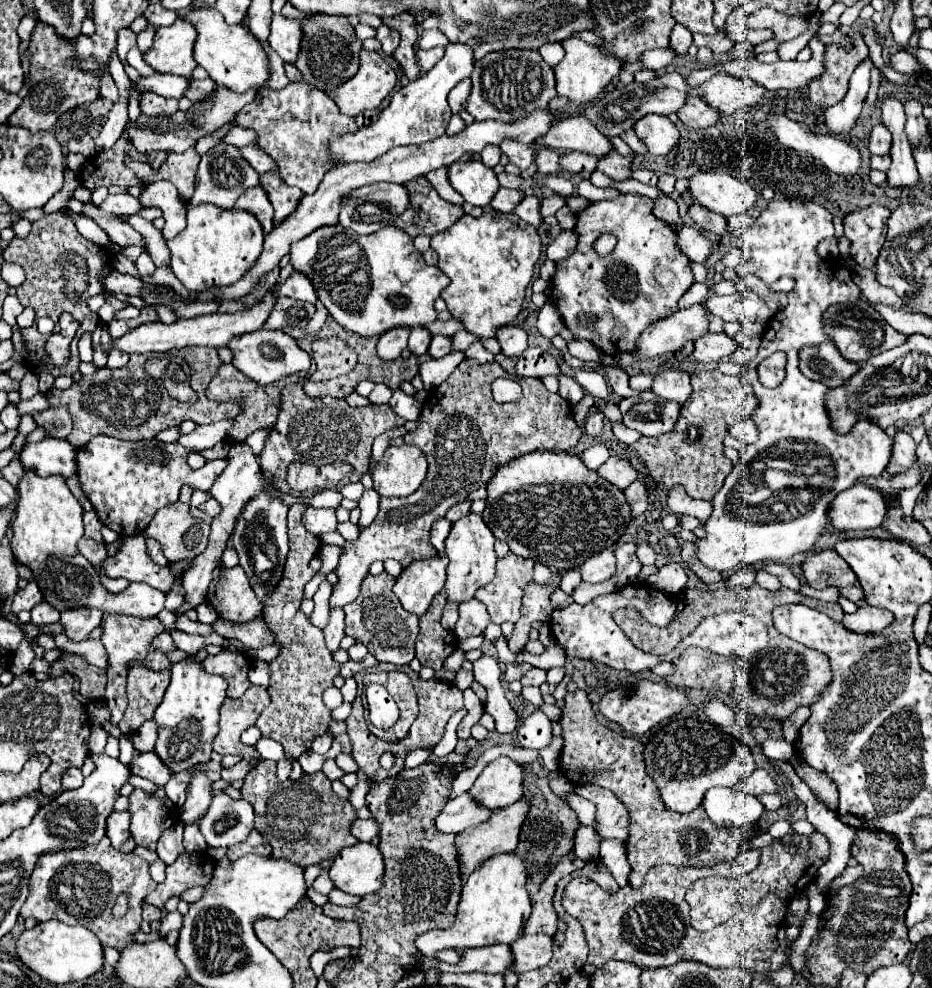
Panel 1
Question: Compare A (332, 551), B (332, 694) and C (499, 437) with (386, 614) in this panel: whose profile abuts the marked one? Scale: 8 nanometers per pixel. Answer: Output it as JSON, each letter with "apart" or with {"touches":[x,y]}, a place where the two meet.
{"A":"apart","B":"apart","C":{"touches":[358,591]}}

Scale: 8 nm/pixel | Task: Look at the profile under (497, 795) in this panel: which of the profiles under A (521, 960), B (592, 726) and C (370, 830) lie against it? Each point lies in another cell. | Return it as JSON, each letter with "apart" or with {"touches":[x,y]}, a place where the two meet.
{"A":"apart","B":"apart","C":"apart"}

